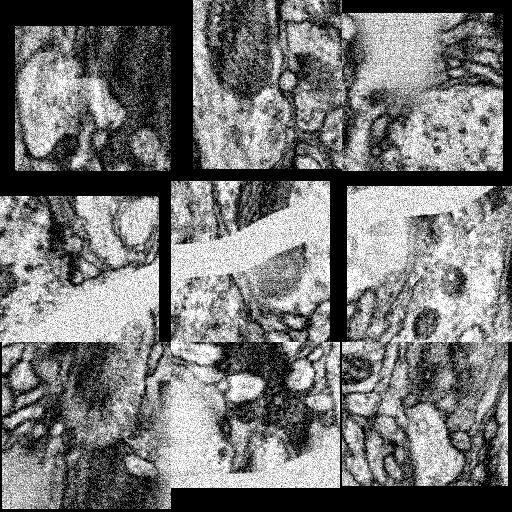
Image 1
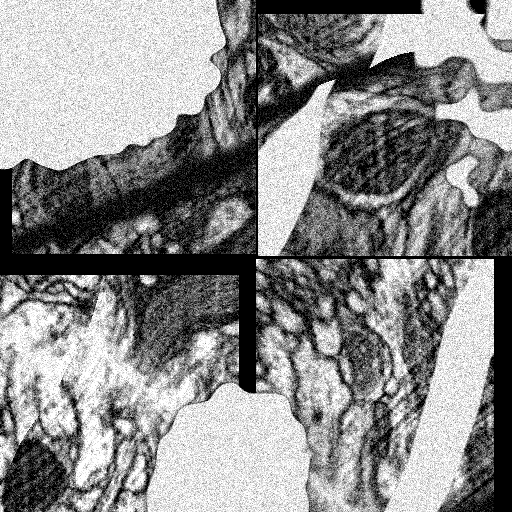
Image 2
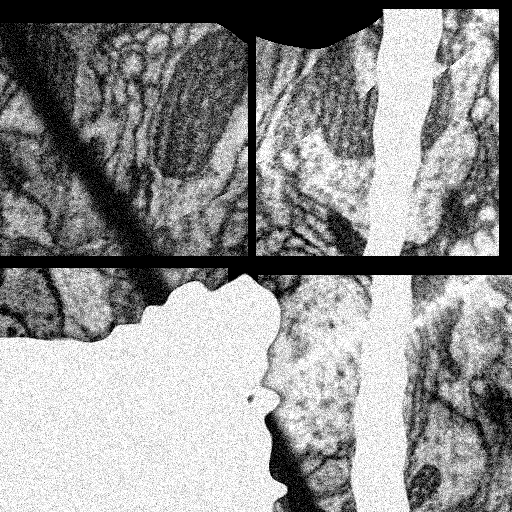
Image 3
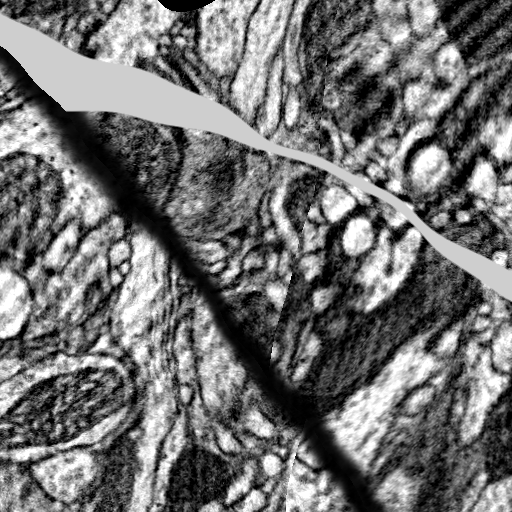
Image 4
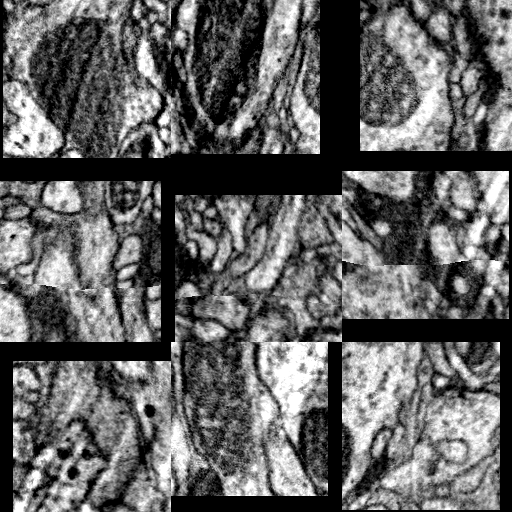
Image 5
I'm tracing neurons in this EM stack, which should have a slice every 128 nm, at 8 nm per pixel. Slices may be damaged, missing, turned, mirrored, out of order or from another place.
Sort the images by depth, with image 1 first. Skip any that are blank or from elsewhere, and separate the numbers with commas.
1, 3, 5, 2, 4

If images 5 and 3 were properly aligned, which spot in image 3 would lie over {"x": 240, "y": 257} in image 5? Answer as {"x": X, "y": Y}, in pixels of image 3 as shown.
{"x": 198, "y": 245}

